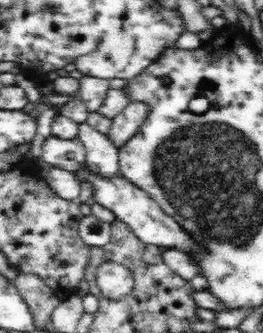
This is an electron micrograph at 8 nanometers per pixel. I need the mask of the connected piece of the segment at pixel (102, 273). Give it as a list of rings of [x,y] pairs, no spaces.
[[[105,262],[97,267],[96,285],[102,294],[112,300],[119,300],[129,295],[134,288],[131,270],[117,262]]]

